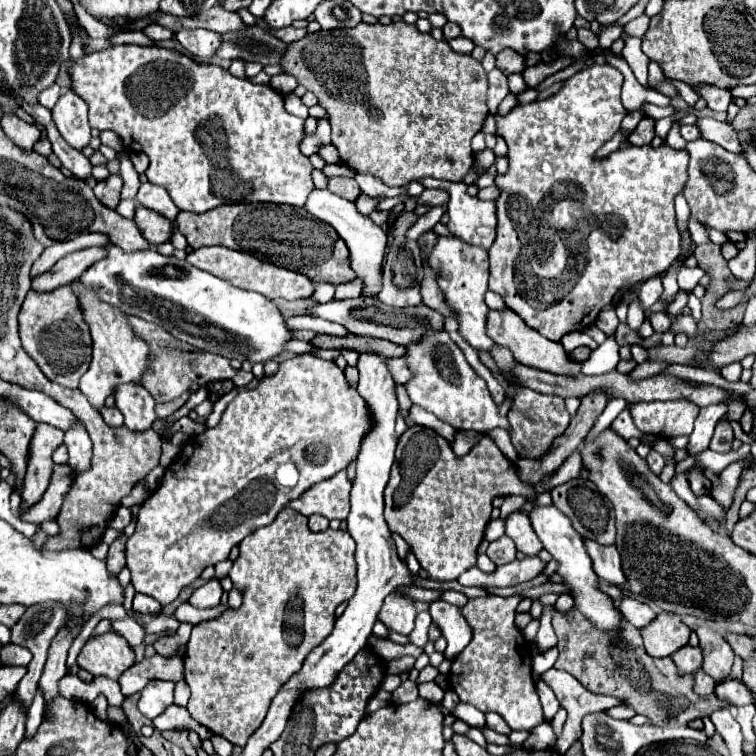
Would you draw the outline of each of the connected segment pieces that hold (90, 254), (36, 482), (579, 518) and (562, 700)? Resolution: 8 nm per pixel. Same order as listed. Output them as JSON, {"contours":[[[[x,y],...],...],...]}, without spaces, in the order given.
{"contours":[[[[91,246],[77,250],[63,260],[59,260],[51,272],[45,272],[43,276],[33,278],[31,288],[45,292],[45,290],[55,290],[63,284],[69,284],[69,280],[79,278],[87,268],[91,268],[97,260],[103,260],[107,256],[107,246]]],[[[45,424],[37,426],[35,436],[31,440],[29,466],[23,480],[19,514],[29,510],[33,504],[37,504],[45,494],[51,478],[51,468],[53,468],[51,454],[61,442],[63,442],[63,432],[59,432],[59,428],[51,428]]],[[[571,480],[563,486],[557,486],[551,490],[553,504],[571,520],[573,528],[579,532],[581,538],[593,540],[597,544],[615,544],[615,512],[611,508],[611,502],[591,484],[589,480]]],[[[547,670],[541,676],[555,692],[559,704],[567,710],[567,720],[563,726],[561,736],[557,738],[555,750],[559,754],[565,754],[571,744],[579,738],[579,728],[581,728],[581,718],[587,712],[597,712],[597,710],[609,710],[613,706],[623,706],[625,702],[613,696],[605,696],[605,694],[593,694],[589,690],[585,690],[571,674],[561,672],[561,670]]]]}

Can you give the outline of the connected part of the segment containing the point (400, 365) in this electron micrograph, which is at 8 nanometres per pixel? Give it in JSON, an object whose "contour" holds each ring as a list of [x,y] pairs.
{"contour":[[[389,358],[389,368],[397,384],[405,386],[413,378],[413,372],[409,370],[409,364],[405,362],[405,358]]]}

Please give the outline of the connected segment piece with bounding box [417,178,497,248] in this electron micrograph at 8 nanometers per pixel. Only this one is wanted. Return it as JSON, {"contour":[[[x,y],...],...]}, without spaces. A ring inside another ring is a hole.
{"contour":[[[423,178],[417,180],[424,188],[440,188],[451,192],[449,200],[449,230],[475,246],[491,248],[495,240],[495,228],[497,228],[497,214],[495,214],[495,202],[483,202],[479,198],[471,198],[467,194],[467,186],[461,182],[450,182],[435,178]]]}

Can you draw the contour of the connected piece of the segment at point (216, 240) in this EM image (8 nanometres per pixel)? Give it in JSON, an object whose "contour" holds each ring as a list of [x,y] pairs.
{"contour":[[[239,202],[213,208],[205,214],[179,212],[177,226],[191,248],[219,244],[237,252],[251,254],[265,262],[273,262],[275,266],[305,274],[313,282],[329,282],[337,286],[355,280],[355,272],[351,272],[347,246],[343,240],[339,240],[337,232],[329,224],[315,220],[305,208],[287,204]]]}

